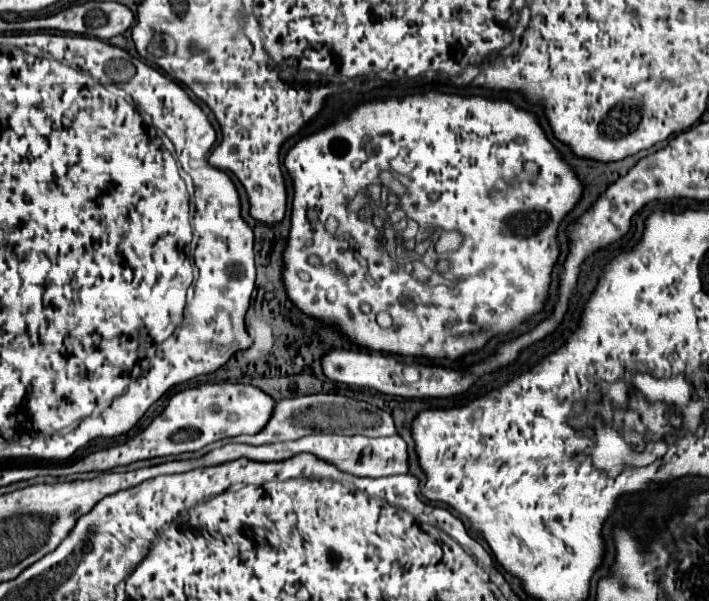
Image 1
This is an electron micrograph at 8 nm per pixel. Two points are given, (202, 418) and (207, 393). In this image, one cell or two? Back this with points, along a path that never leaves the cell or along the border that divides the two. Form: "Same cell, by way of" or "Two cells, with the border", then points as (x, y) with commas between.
Same cell, by way of (202, 405)

